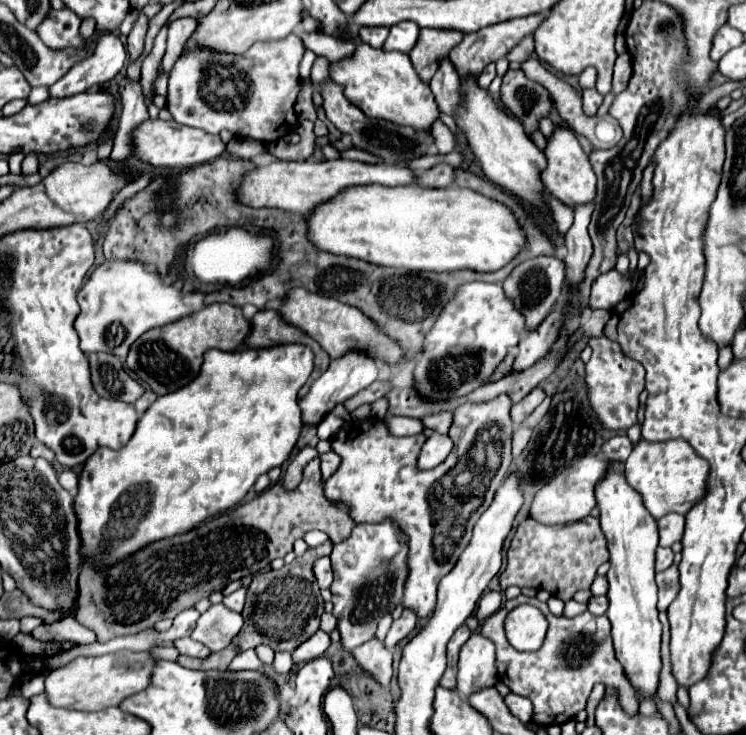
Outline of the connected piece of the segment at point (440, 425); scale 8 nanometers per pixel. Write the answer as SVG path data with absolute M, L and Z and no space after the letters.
M437 412L437 414L431 414L427 418L423 418L423 424L431 430L437 430L441 434L447 434L449 428L451 428L451 422L453 422L453 414L451 412Z

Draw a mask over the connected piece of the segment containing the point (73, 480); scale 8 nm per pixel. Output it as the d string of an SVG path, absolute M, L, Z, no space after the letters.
M63 470L63 472L59 474L59 484L61 484L65 490L69 490L71 494L75 494L75 490L77 490L77 474L75 474L73 470Z

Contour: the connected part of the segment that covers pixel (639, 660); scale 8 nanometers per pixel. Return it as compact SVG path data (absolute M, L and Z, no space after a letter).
M609 464L605 476L595 486L595 500L601 518L601 530L607 538L611 552L609 580L609 610L611 638L615 656L623 666L627 680L641 700L639 712L643 716L655 716L657 704L651 702L657 696L661 674L661 622L657 618L657 586L655 586L655 548L657 548L657 522L643 506L641 496L629 488L623 470Z

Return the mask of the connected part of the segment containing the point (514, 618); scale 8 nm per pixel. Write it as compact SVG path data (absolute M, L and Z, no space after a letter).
M529 604L517 606L505 620L505 634L507 640L517 648L517 650L527 650L533 652L537 650L547 632L547 620L545 616Z

